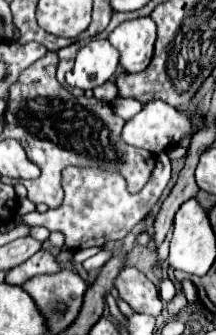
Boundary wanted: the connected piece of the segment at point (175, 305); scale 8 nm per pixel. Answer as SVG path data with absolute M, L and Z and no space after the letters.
M177 293L174 298L167 304L167 309L171 316L176 316L182 308L187 305L188 301L184 293Z

